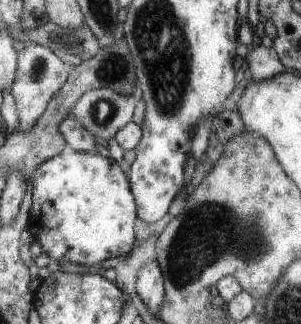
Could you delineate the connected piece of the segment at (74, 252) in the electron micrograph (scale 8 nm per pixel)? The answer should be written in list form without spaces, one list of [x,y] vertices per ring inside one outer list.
[[[74,151],[72,154],[54,155],[36,166],[33,175],[33,192],[27,214],[26,227],[30,236],[47,254],[51,264],[60,261],[79,265],[97,265],[101,260],[114,257],[124,259],[133,247],[136,206],[129,182],[121,168],[110,158],[97,154]]]

